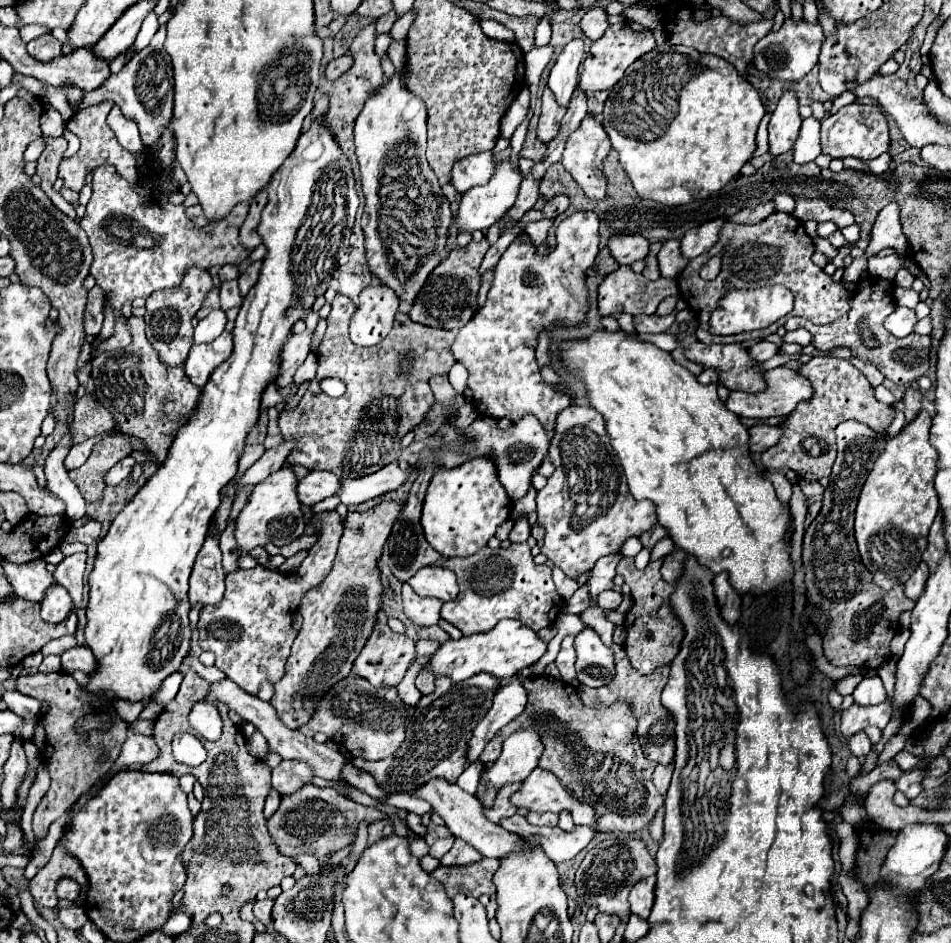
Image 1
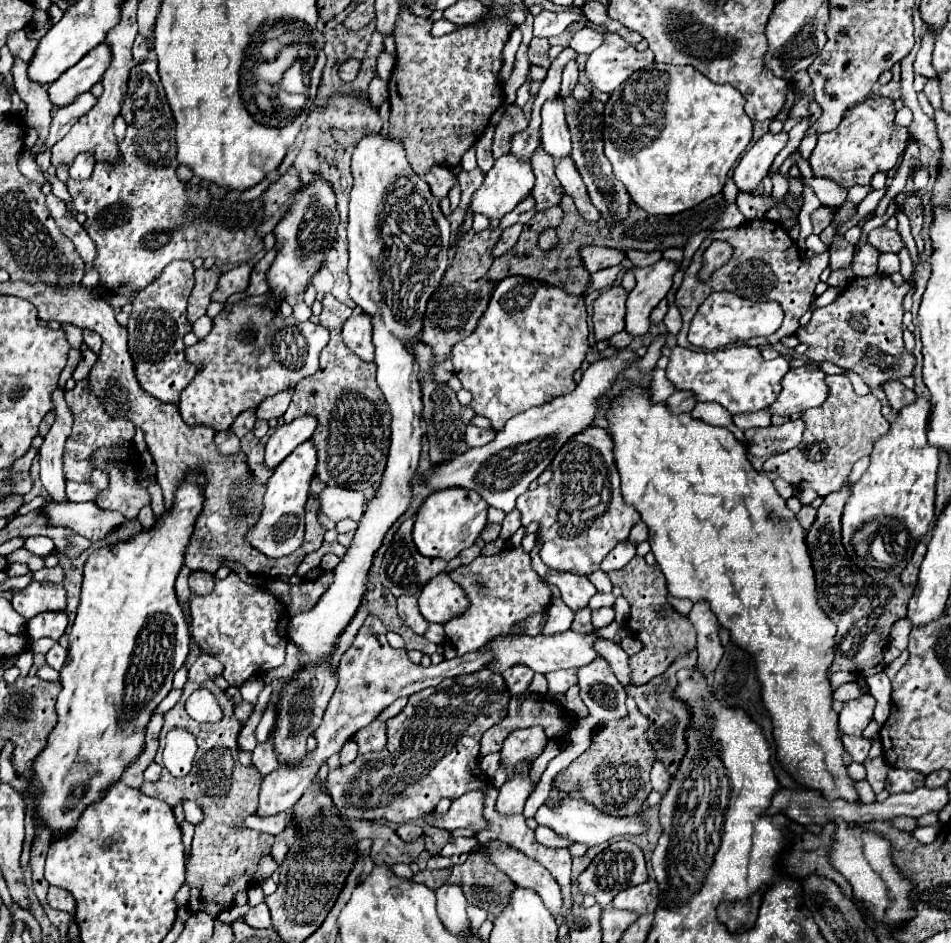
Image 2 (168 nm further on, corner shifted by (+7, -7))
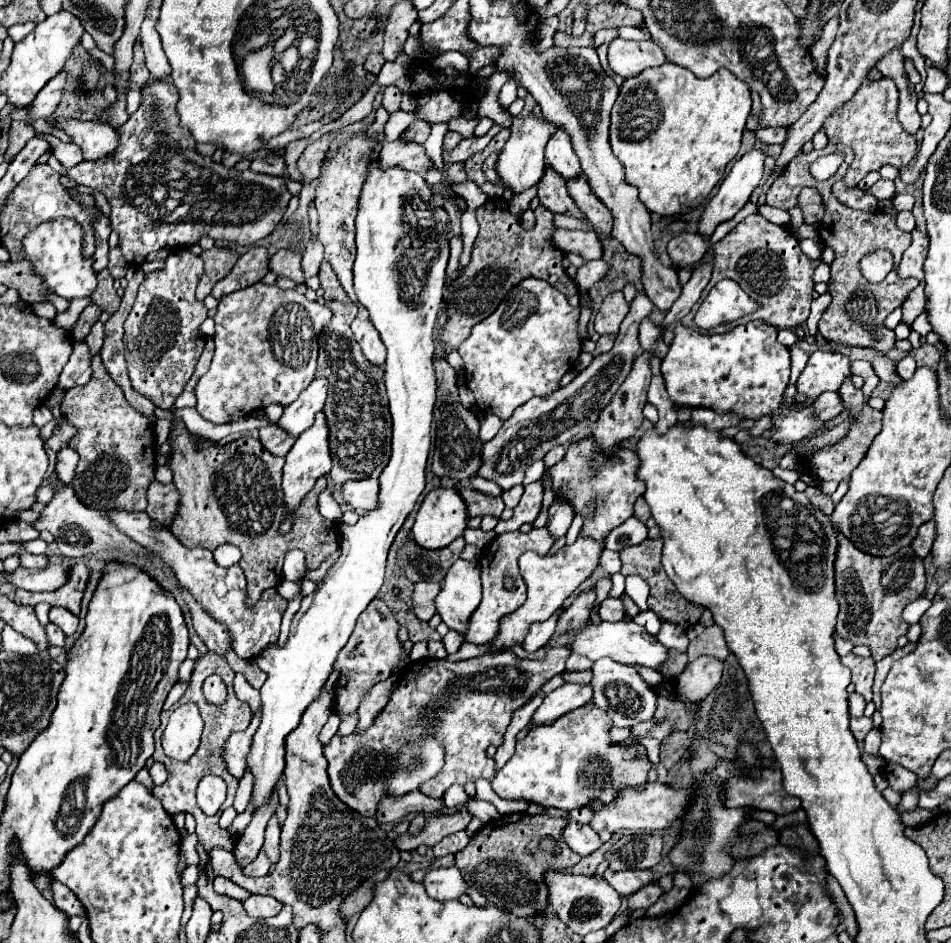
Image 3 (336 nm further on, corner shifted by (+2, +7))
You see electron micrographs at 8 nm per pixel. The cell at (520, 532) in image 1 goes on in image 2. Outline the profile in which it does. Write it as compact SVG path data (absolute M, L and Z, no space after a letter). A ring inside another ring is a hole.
M514 510L514 512L506 514L506 518L504 518L504 522L502 522L500 538L502 538L504 542L508 542L508 540L512 538L512 534L514 534L520 526L522 526L522 522L520 522L520 512L518 512L518 510Z

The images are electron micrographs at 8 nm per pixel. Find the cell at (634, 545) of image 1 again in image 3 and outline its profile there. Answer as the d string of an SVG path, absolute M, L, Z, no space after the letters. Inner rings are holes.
M631 516L625 524L621 524L615 530L609 532L605 546L609 550L617 550L619 552L619 550L623 550L627 546L641 544L645 538L647 538L647 526L641 520L637 520L635 516Z

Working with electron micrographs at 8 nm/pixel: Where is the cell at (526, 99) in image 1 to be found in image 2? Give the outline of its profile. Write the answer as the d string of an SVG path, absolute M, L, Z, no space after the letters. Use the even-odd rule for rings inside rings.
M506 154L506 156L500 156L492 170L486 172L486 180L482 182L482 186L472 194L472 202L470 202L470 212L472 214L482 214L490 220L502 220L508 212L512 212L516 208L518 202L522 202L530 190L534 186L534 174L532 174L532 168L530 168L530 160L520 160L516 158L514 154Z

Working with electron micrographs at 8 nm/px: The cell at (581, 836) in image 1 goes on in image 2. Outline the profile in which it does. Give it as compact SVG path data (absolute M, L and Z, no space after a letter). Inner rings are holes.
M472 790L456 798L442 818L430 818L430 814L424 816L424 820L436 828L454 830L454 828L472 828L476 834L480 830L488 828L488 820L484 818L484 802L486 802L486 790Z

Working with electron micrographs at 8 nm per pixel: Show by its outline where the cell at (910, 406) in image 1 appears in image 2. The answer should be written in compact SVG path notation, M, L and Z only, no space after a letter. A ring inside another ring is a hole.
M888 382L888 386L882 386L886 396L888 396L888 402L892 406L892 418L898 416L898 412L904 408L904 392L914 392L914 390L908 390L902 382Z

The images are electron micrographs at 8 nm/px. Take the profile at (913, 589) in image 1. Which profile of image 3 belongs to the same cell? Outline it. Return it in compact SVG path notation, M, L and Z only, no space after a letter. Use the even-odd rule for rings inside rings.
M929 520L929 522L925 522L925 524L919 528L919 532L917 532L917 536L915 536L911 548L913 548L913 552L915 552L919 558L925 558L925 556L931 552L933 540L935 540L935 520Z

